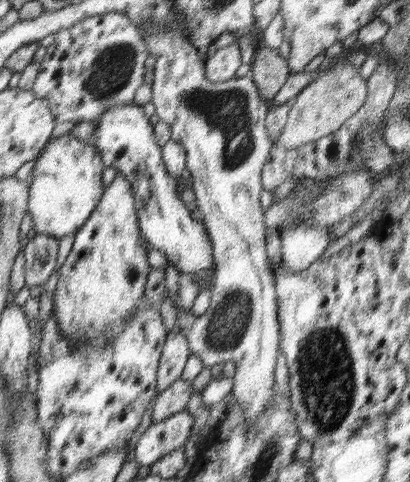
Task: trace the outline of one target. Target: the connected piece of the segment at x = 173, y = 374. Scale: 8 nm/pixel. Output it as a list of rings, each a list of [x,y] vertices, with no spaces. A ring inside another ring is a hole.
[[[176,326],[170,333],[167,333],[159,359],[156,381],[159,393],[168,388],[175,380],[180,379],[190,354],[185,333]]]

